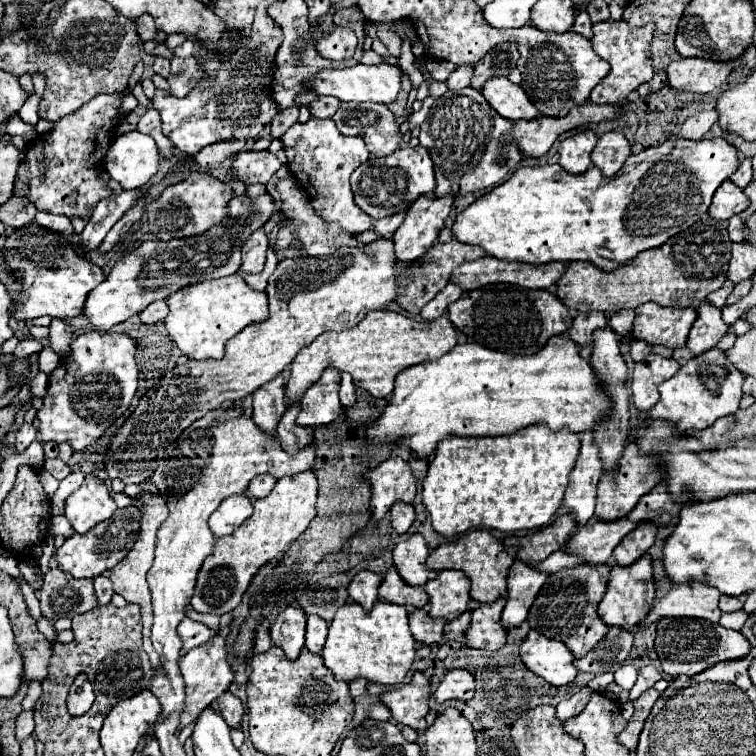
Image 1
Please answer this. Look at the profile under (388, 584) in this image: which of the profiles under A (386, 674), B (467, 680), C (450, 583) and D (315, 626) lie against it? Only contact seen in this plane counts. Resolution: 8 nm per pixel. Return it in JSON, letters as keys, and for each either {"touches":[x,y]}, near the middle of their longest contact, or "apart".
{"A":{"touches":[394,603]},"B":"apart","C":{"touches":[427,595]},"D":"apart"}

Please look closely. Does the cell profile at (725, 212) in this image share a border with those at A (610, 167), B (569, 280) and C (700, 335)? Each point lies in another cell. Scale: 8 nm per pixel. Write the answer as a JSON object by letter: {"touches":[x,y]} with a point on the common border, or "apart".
{"A":"apart","B":{"touches":[717,220]},"C":"apart"}

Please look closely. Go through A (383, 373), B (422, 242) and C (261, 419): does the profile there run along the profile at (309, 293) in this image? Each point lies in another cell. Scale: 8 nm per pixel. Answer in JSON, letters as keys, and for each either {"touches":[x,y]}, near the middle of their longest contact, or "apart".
{"A":{"touches":[336,330]},"B":{"touches":[394,251]},"C":{"touches":[264,383]}}

